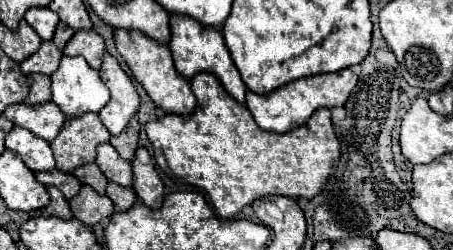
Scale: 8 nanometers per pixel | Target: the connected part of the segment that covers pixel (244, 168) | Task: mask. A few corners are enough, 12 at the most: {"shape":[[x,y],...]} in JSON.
{"shape":[[210,73],[190,117],[144,125],[170,171],[234,217],[312,199],[340,159],[330,111],[262,131]]}

